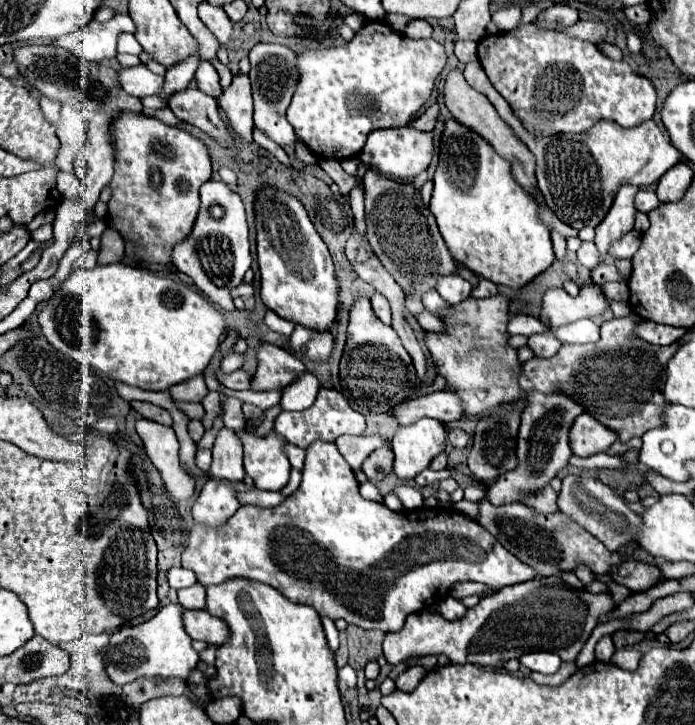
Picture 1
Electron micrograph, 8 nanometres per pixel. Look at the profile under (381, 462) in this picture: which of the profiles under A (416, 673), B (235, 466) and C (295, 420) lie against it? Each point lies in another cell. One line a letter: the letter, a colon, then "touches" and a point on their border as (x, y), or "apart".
A: apart
B: apart
C: apart

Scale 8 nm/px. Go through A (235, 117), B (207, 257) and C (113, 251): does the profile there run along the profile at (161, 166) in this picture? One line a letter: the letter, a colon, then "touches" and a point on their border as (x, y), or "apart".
A: apart
B: touches (193, 222)
C: touches (118, 232)

